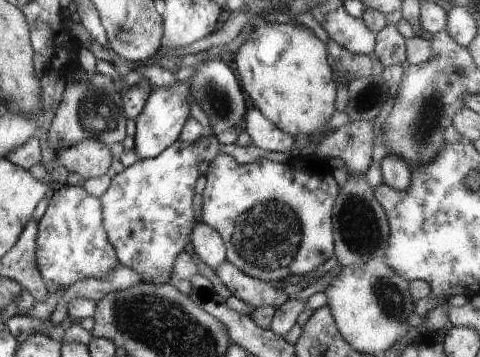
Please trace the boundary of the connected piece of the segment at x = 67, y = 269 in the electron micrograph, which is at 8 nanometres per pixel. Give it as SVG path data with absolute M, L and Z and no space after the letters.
M64 185L56 191L49 200L46 214L39 221L36 253L37 268L43 279L46 282L51 280L59 287L70 287L85 279L108 279L119 264L119 258L105 229L103 202L88 194L83 187Z

